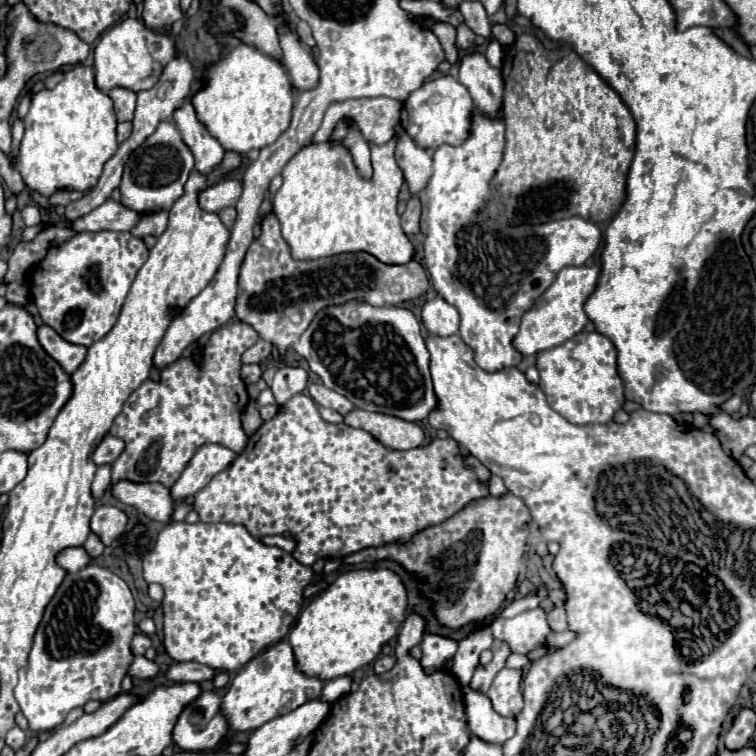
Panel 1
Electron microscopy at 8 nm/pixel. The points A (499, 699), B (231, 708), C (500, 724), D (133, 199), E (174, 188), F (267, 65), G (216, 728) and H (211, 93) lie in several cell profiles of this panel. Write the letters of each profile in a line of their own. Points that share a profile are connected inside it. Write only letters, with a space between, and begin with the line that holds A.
A
B
C
D E
F H
G

